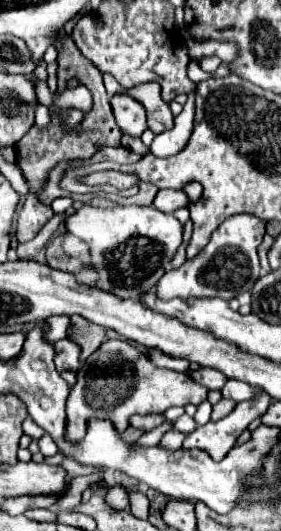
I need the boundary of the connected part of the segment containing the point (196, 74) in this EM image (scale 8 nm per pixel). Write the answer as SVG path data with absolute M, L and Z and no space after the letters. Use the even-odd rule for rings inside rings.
M190 62L190 66L188 66L188 76L190 76L190 80L194 80L196 84L198 82L202 82L202 80L208 80L210 78L210 74L208 72L204 72L202 68L200 68L200 64L198 62Z

